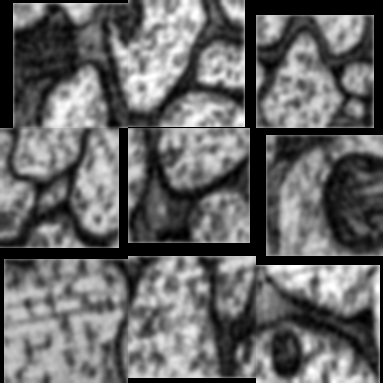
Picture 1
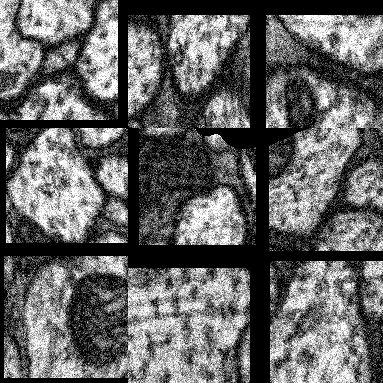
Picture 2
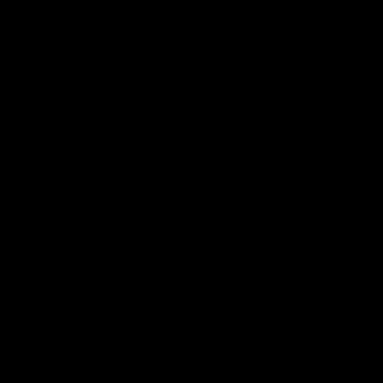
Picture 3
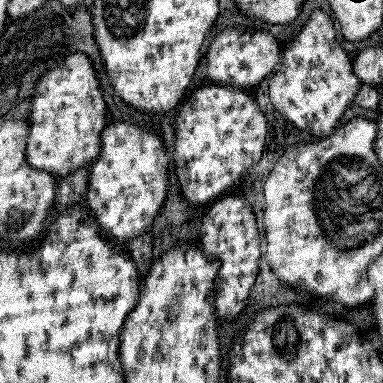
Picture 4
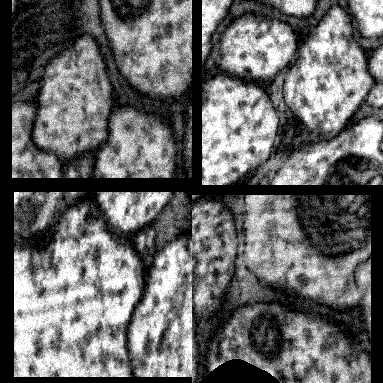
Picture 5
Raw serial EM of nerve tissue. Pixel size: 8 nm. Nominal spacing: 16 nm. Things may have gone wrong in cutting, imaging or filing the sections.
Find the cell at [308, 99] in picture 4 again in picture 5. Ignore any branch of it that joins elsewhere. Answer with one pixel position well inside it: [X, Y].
[329, 84]

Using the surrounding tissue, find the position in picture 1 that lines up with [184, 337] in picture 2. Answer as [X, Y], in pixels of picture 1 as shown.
[64, 336]

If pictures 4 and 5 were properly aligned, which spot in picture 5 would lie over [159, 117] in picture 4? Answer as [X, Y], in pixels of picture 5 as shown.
[168, 105]

